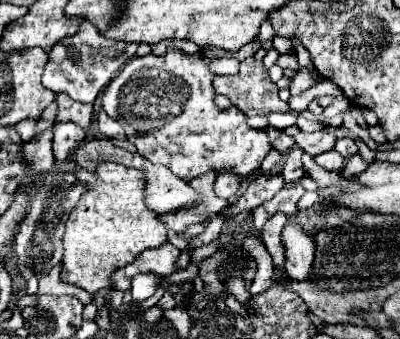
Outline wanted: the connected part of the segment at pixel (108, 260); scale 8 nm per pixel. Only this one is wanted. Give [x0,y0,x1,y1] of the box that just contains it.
[61,162,167,294]

